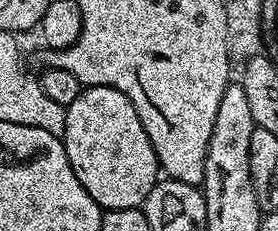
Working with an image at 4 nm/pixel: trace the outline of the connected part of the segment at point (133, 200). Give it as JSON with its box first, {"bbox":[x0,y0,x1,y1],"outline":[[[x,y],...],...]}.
{"bbox":[63,87,159,211],"outline":[[[85,87],[75,101],[66,107],[67,125],[63,142],[65,152],[71,161],[71,169],[75,177],[79,177],[79,185],[91,193],[91,197],[106,211],[111,209],[131,209],[141,207],[153,186],[159,180],[159,168],[155,149],[143,129],[143,121],[139,121],[139,113],[135,113],[135,105],[110,87]]]}

